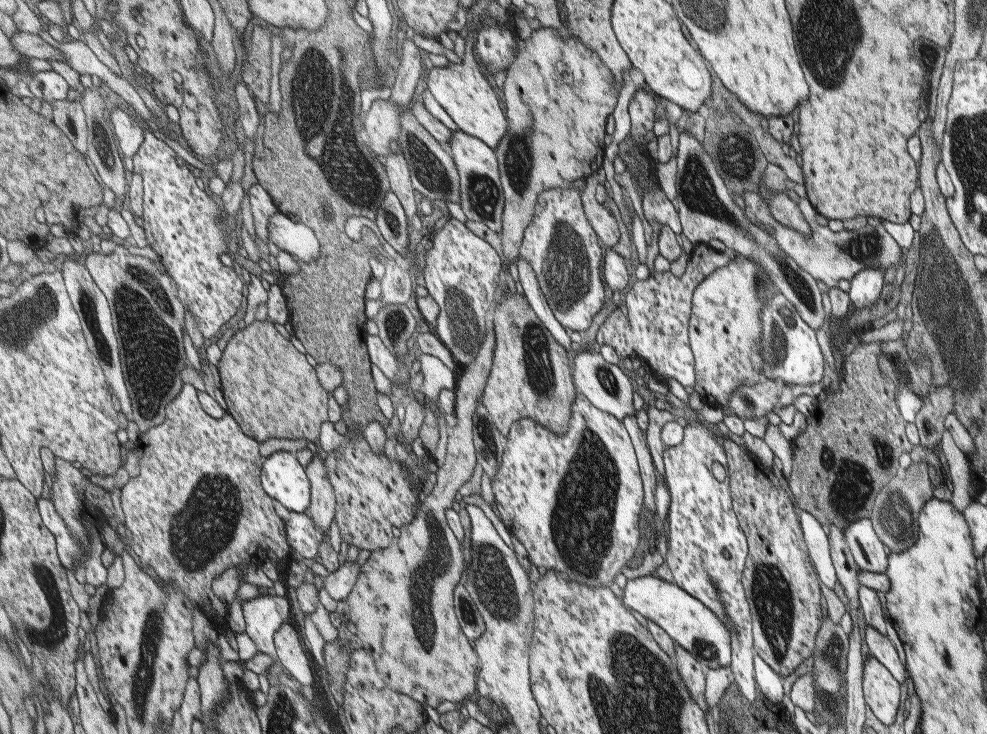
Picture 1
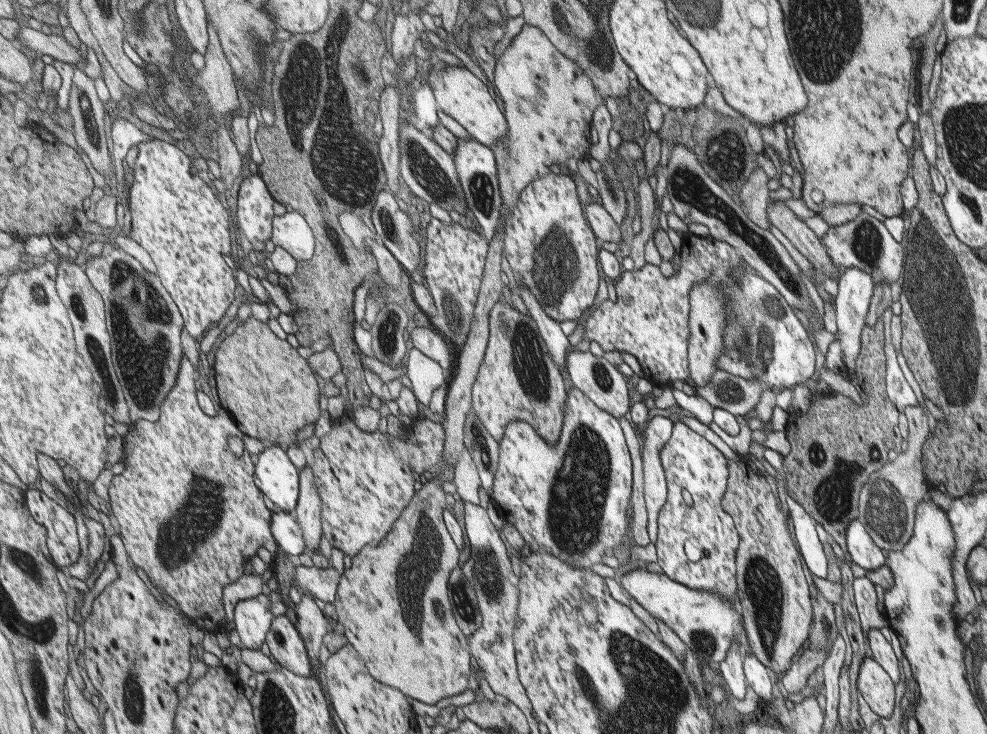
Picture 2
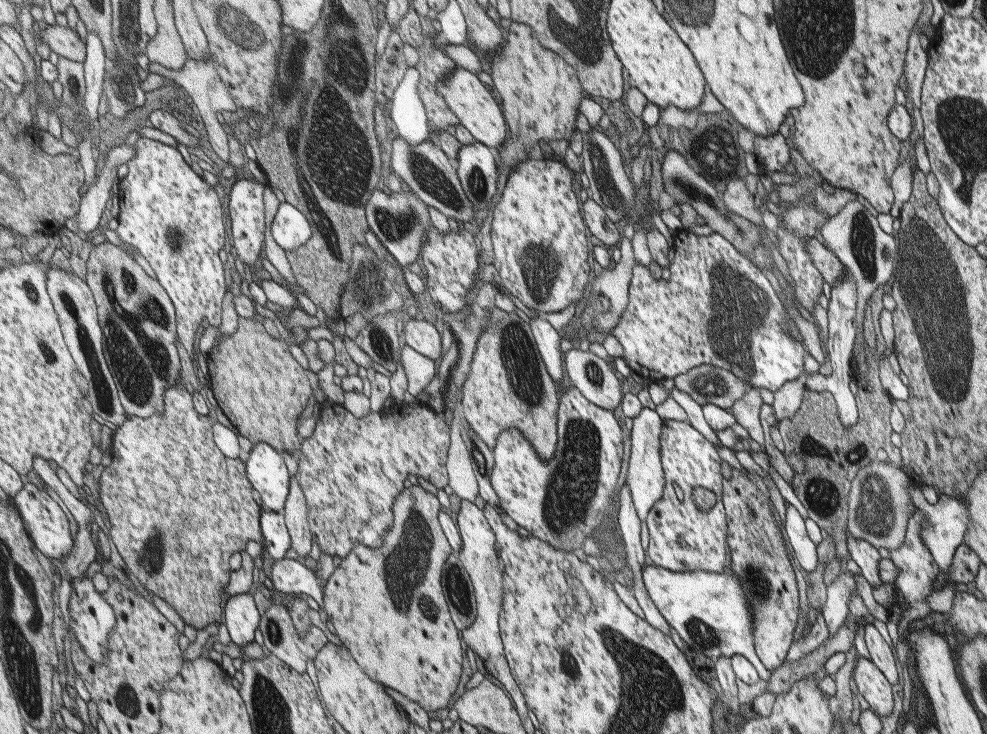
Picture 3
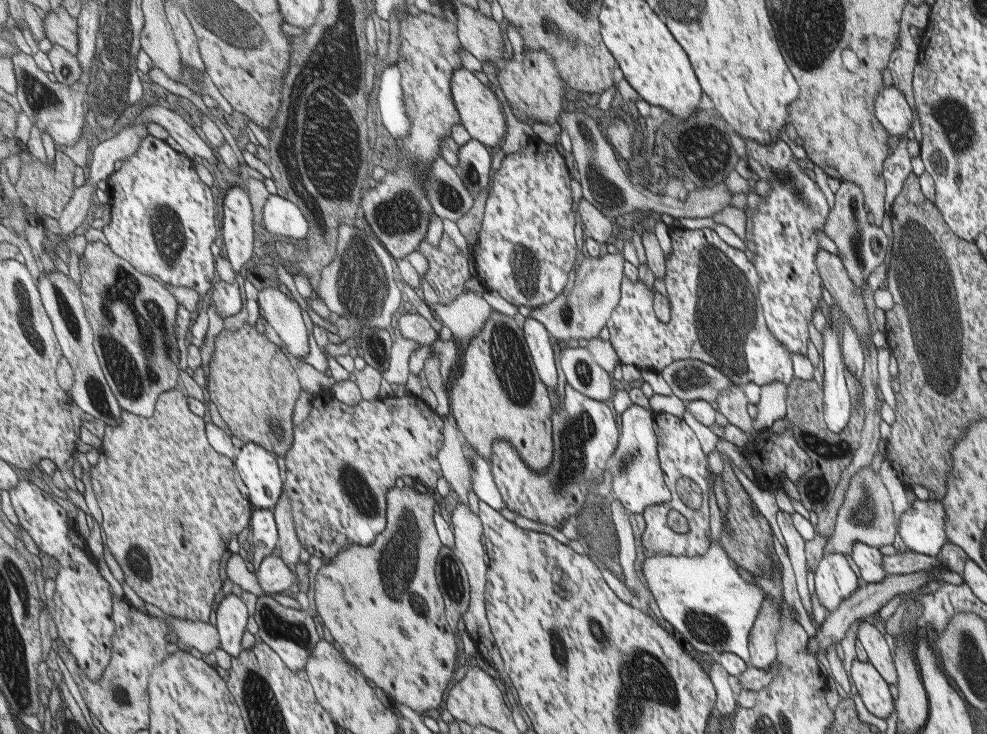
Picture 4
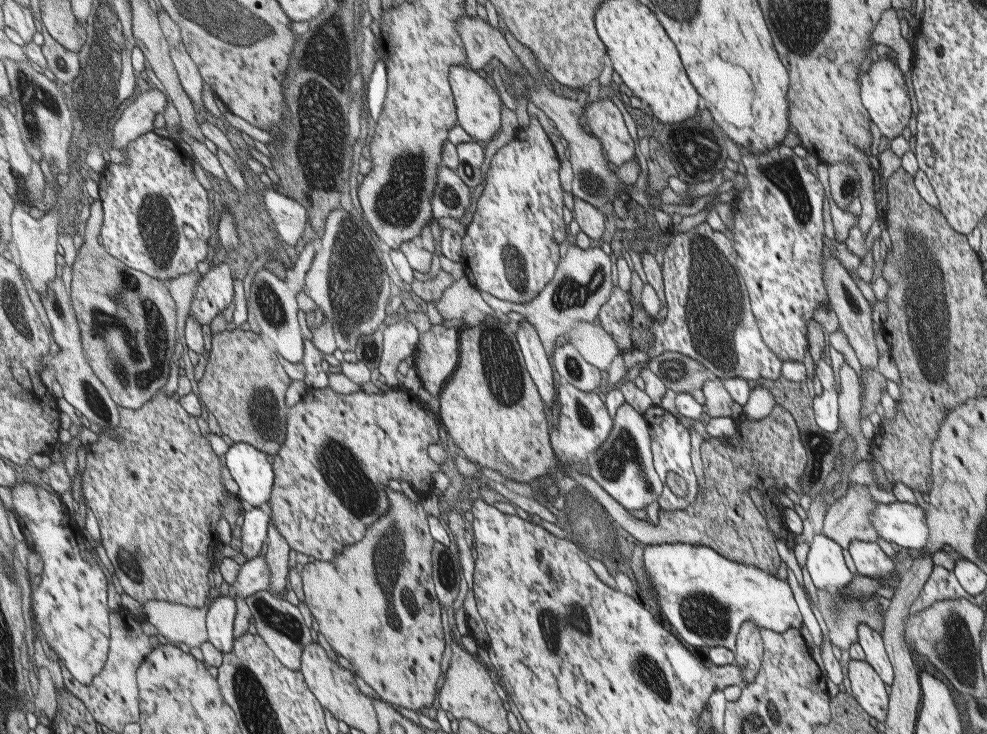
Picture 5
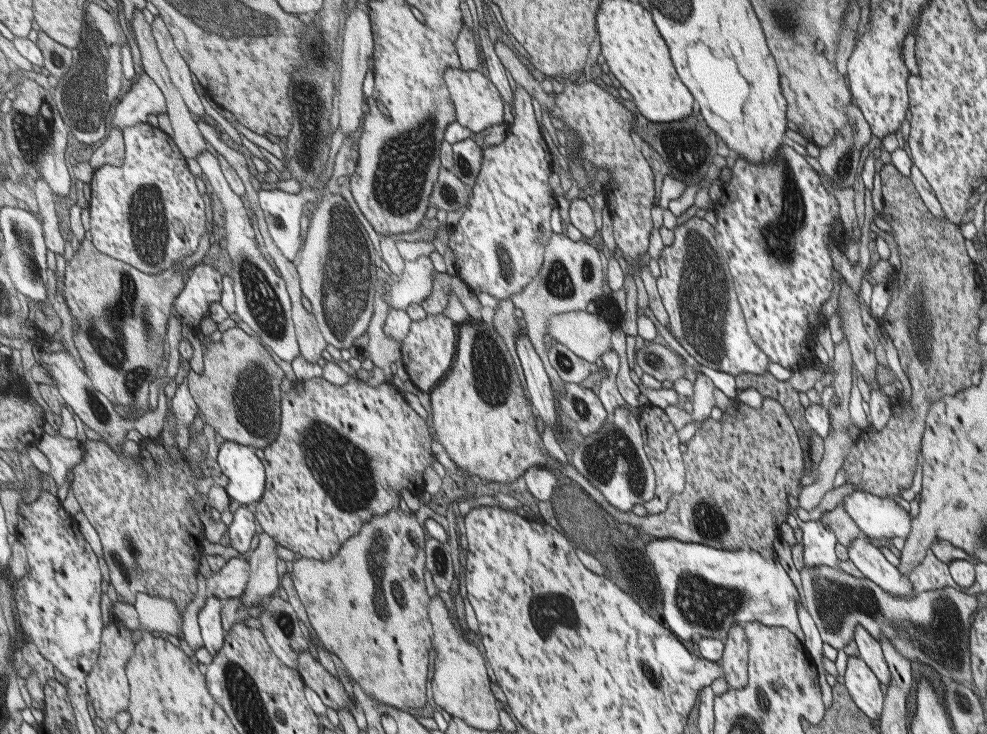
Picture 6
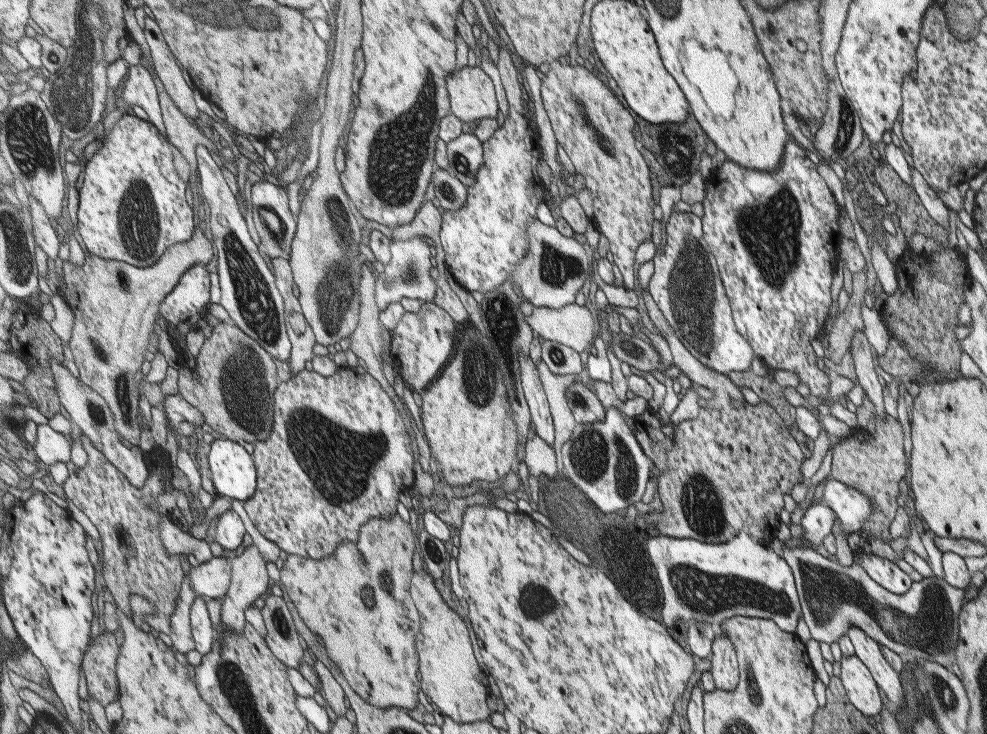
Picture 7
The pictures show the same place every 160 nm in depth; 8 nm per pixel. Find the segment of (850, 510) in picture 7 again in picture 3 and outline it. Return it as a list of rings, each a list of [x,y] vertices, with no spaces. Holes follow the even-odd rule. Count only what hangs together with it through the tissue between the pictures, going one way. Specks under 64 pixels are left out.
[[[911,488],[911,490],[908,490],[908,493],[914,508],[919,509],[924,514],[924,522],[922,522],[922,528],[920,528],[920,537],[932,554],[936,566],[940,568],[940,571],[945,572],[951,565],[955,549],[963,543],[963,535],[970,521],[966,500],[962,497],[951,497],[945,493],[939,493],[937,502],[929,504],[923,499],[921,489]]]

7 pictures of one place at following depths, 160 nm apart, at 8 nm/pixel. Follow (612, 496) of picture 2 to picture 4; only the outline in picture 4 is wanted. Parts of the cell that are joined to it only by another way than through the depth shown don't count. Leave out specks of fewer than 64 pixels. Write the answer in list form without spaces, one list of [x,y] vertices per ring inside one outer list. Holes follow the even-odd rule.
[[[569,384],[564,386],[563,398],[552,416],[552,421],[555,430],[555,436],[553,436],[555,438],[555,460],[547,470],[536,471],[532,469],[512,442],[501,439],[495,441],[491,459],[492,473],[498,484],[498,489],[507,503],[507,508],[515,514],[559,529],[562,522],[568,519],[572,521],[575,518],[574,515],[585,504],[585,496],[587,496],[589,488],[593,490],[595,483],[601,481],[606,460],[613,454],[619,434],[617,433],[617,424],[613,420],[613,414],[607,405],[583,396]]]

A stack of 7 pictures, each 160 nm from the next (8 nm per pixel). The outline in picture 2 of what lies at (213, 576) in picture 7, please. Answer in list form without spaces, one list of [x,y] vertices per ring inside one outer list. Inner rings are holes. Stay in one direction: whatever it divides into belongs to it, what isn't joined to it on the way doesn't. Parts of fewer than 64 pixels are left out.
[[[297,566],[295,569],[294,586],[310,593],[315,598],[331,603],[337,599],[337,589],[341,583],[341,572],[335,568],[323,569],[307,568],[307,566]]]

